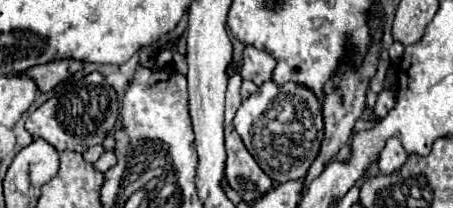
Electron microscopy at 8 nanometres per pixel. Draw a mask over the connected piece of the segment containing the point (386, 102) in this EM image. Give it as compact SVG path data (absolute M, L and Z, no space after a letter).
M383 90L379 96L377 96L377 104L375 104L375 114L381 118L389 112L389 108L393 108L395 104L395 94L391 90Z

